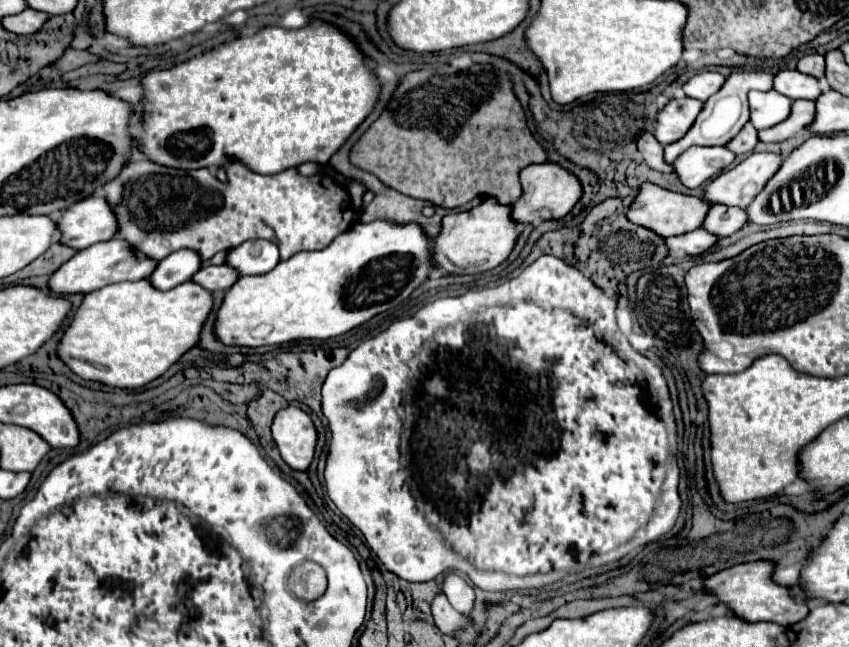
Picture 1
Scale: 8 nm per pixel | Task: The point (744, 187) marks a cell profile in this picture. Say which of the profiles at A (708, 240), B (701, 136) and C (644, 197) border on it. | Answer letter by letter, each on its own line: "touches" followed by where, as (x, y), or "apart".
A: apart
B: apart
C: touches (705, 200)

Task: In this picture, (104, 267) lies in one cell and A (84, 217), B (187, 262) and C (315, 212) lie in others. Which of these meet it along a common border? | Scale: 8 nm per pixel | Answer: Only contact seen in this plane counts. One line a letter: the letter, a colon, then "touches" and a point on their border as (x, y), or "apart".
A: touches (95, 242)
B: touches (153, 270)
C: touches (135, 251)

